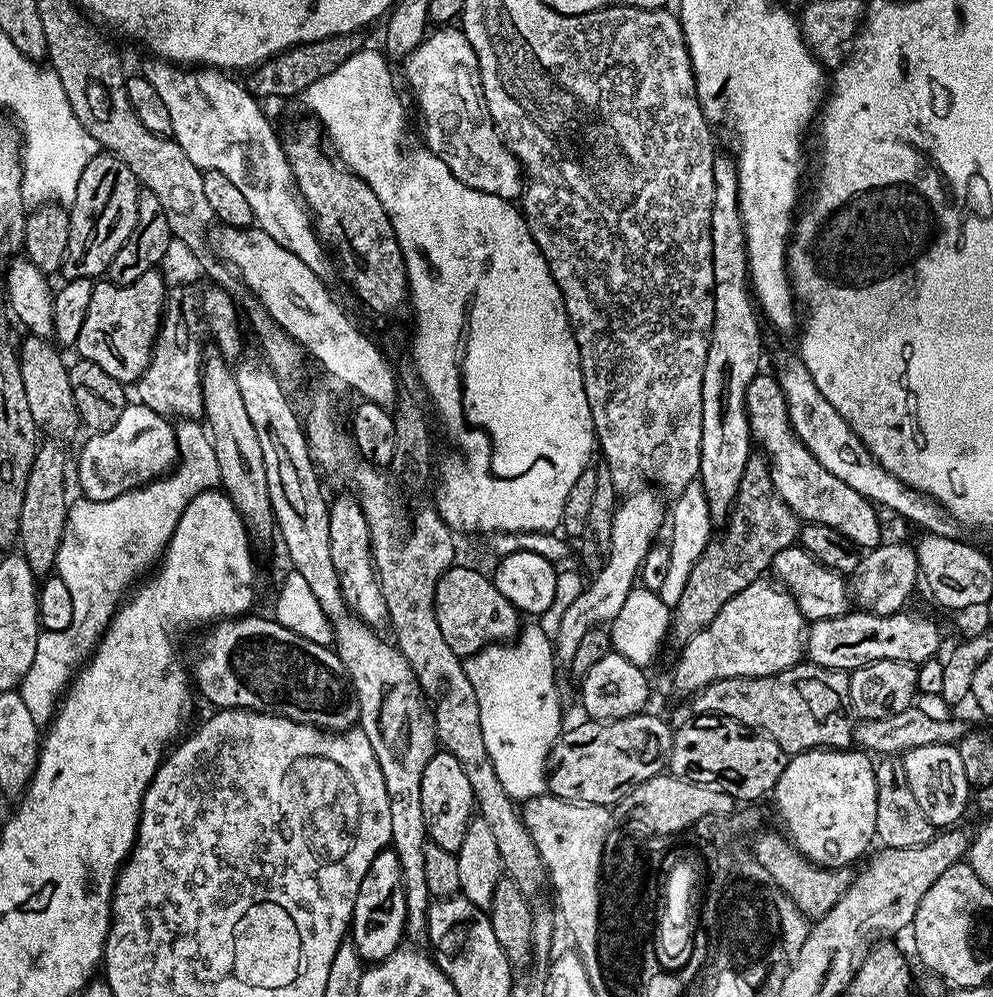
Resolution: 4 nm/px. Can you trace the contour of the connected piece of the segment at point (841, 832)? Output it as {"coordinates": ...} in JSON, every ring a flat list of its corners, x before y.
{"coordinates":[[812,748,791,757,770,793,797,850,821,868,851,865,876,840,878,790,873,757,864,750]]}

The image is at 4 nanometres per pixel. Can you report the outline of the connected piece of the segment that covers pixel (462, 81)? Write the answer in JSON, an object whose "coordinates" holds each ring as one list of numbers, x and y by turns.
{"coordinates":[[456,26,437,27,408,53,403,64,404,76,413,94,420,99,420,132,424,135,424,147,450,166,452,179,466,182,466,186,474,190,515,201,523,193,526,177,520,161,504,145,499,132,488,119,476,55,466,34]]}

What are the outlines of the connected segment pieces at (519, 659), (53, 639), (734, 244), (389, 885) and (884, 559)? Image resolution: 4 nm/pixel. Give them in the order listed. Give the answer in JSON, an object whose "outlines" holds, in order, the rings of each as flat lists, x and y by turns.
{"outlines":[[[561,571,556,578,554,602,550,610,539,616,538,623,525,623,515,640,503,644,490,644,464,660,466,678,470,678,470,686,474,686,474,694,478,694,478,714,482,714,482,738,486,742,490,762,494,762,498,782,502,782,506,794,510,794,513,802,533,800,536,796,545,795,548,786,548,755,562,735,560,698,556,694,558,665,554,655,553,637,558,630,558,624,562,622,562,614,566,606,570,606,585,587,586,580,583,580,578,573]],[[184,418,175,425,178,463,173,471,161,476,159,480,152,480,142,488,118,494,118,498,110,498,106,502,80,498,77,499,77,504,75,501,69,507,68,523,64,526,64,538,60,541,54,572,70,589,74,615,70,617,70,626,66,630,41,631,38,650,34,650,34,662,30,662,30,670,26,670,26,678,22,678,18,689,22,701,26,702,26,707,37,725,51,725,52,717,55,716,72,677,76,675,78,666,83,665,92,655,109,620,120,607,129,589,137,583,136,576,143,577,163,557,186,506,190,506,190,502,198,493,209,491,213,486,219,485,218,458,214,454,211,435,203,423,196,423,200,422]],[[717,155,714,162,714,202,712,203,712,265,714,266,714,322,708,339,706,366,702,370,702,454,698,482,704,488,706,502,710,506,713,525,727,521,728,513,742,482,746,462,754,455,752,431,748,425,746,390,750,382,761,371,760,368,760,324,757,305,750,293,748,274,748,252,744,249,744,223,740,217,738,202,738,174,736,161,731,155]],[[385,850,378,853,374,862,370,862,370,870,366,870,362,886,358,886,358,898,354,898,352,911,350,939,365,962,379,964,395,948,401,947,403,940,400,939,405,939,407,927,402,862,398,862,396,852]],[[882,542,871,550,865,551,858,562,858,570,850,577,850,596,857,609,885,616,905,611,908,599,921,579,916,549,909,544,888,544]]]}

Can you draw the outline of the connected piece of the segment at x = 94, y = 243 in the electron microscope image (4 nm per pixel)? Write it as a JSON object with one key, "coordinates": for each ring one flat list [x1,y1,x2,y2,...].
{"coordinates":[[101,151,89,164,86,170,82,170,82,178,78,178,78,190,74,194,74,202,67,209,68,221,70,222,70,242,66,246,64,255,63,275,69,280,74,278,100,278,107,273,110,262,122,250,126,238,136,225,138,218,138,198,142,191,142,185,136,180,130,167,126,162,122,162,118,157,112,156,111,153]]}

